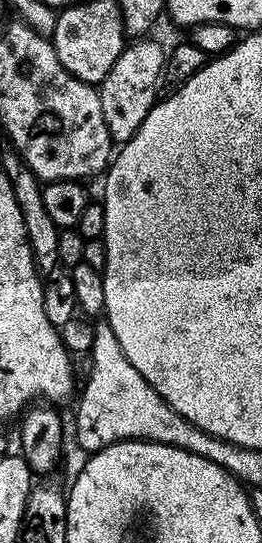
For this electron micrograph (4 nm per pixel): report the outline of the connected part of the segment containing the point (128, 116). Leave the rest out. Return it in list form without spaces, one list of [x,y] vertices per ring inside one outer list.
[[[136,39],[125,44],[122,55],[118,55],[114,67],[110,67],[110,75],[106,75],[106,79],[100,82],[98,86],[98,92],[102,99],[102,119],[106,119],[106,131],[110,131],[113,142],[129,141],[138,131],[138,127],[142,127],[146,115],[150,115],[150,111],[155,107],[158,100],[156,88],[159,90],[162,85],[166,49],[165,46],[162,47],[158,42],[152,40]]]

